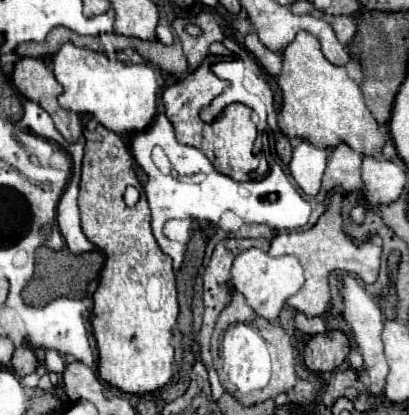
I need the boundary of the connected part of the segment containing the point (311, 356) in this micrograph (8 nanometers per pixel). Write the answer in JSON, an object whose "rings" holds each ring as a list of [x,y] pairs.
{"rings":[[[331,330],[313,336],[305,346],[305,364],[313,372],[333,372],[349,354],[349,340],[343,332]]]}

